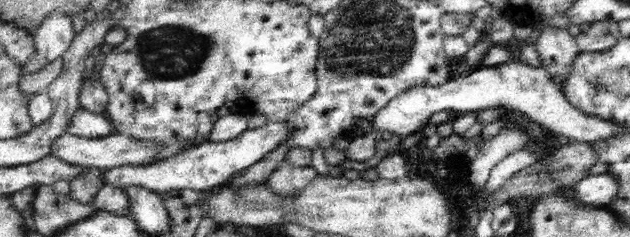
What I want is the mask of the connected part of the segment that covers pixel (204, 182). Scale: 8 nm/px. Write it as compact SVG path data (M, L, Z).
M269 122L260 128L247 128L241 135L237 135L229 141L211 142L203 141L198 146L191 146L186 151L170 157L161 164L140 164L138 167L122 166L103 170L104 185L113 187L144 187L155 193L171 191L171 189L193 189L201 191L210 187L219 186L222 183L229 183L230 180L245 171L247 167L255 165L265 157L271 149L275 149L280 142L288 136L288 125L284 122Z

